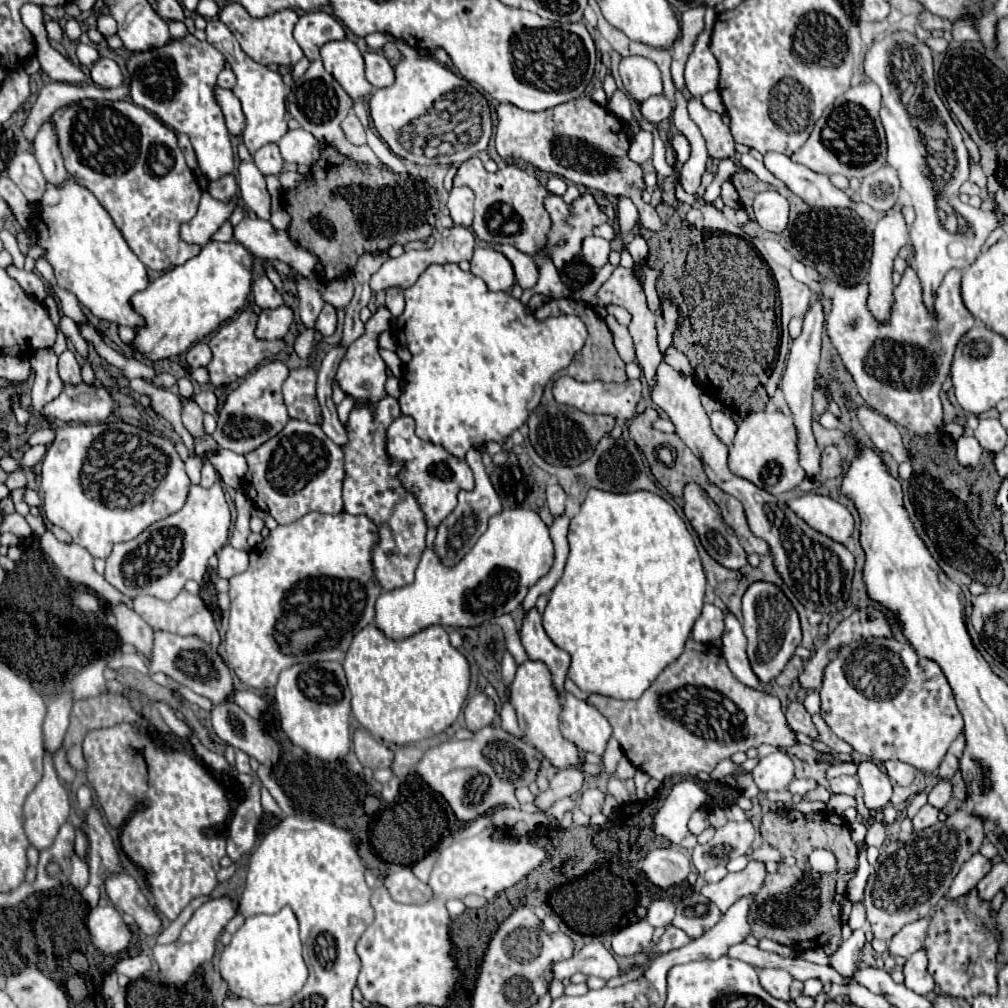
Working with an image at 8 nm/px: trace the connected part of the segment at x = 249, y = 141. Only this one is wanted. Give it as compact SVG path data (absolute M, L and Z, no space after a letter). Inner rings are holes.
M210 18L208 20L206 34L208 34L208 42L226 56L226 62L230 64L230 68L236 74L236 86L234 86L232 92L242 102L242 112L246 116L246 124L248 126L246 126L246 130L242 134L242 142L246 144L248 152L254 154L264 144L278 142L288 132L288 124L286 124L286 97L291 92L290 86L282 82L282 76L278 72L272 72L266 66L262 66L262 64L254 62L252 58L248 58L240 50L240 44L234 38L234 34L230 32L230 28L226 24L222 24L220 18Z

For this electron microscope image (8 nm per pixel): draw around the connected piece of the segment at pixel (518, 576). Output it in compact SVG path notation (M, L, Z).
M526 508L502 510L498 516L490 518L488 530L478 538L472 550L454 568L442 566L434 550L426 548L416 570L416 580L410 586L380 594L376 602L374 622L392 640L408 638L430 624L476 626L482 620L510 614L512 610L516 610L522 604L528 588L534 586L544 574L548 574L548 570L552 568L552 562L554 562L554 544L552 544L548 526L542 522L542 518L534 510L526 510Z

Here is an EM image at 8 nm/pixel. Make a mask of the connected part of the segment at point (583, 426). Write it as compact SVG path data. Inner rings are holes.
M546 386L544 396L534 412L530 412L528 428L530 428L530 444L548 464L554 466L574 466L588 460L598 444L598 440L614 428L614 418L606 414L584 414L576 408L558 404L552 398L552 386Z

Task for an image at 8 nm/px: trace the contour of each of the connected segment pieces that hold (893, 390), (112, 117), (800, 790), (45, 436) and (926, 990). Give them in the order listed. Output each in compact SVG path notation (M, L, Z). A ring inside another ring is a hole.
M912 266L906 268L902 282L894 288L896 304L892 308L892 320L886 326L878 324L866 308L866 282L854 288L836 286L832 296L828 336L846 370L852 374L860 396L878 414L918 436L928 436L942 428L942 382L950 370L958 340L976 324L960 298L960 274L958 268L950 270L938 288L934 304L938 320L922 304L920 282Z
M82 100L78 104L60 108L52 116L58 132L58 144L64 156L64 164L68 174L76 178L78 184L86 186L110 212L122 236L126 238L132 252L144 262L146 268L154 272L164 272L174 266L186 264L186 260L198 256L202 246L186 244L180 238L180 226L186 220L192 220L198 202L200 202L200 186L186 166L184 154L178 148L178 138L174 130L162 124L154 114L136 106L132 100Z
M802 778L802 780L796 780L789 785L789 791L792 794L805 794L806 792L814 789L817 786L817 782L810 778Z
M46 428L46 430L34 432L20 450L26 452L26 450L28 450L30 446L34 446L34 444L52 444L52 442L54 442L54 430L52 430L52 428Z
M920 948L918 952L914 952L908 958L908 962L904 966L904 978L906 978L904 984L910 990L914 990L916 994L922 994L922 996L926 996L934 990L934 978L926 972L926 964L928 964L926 950Z

